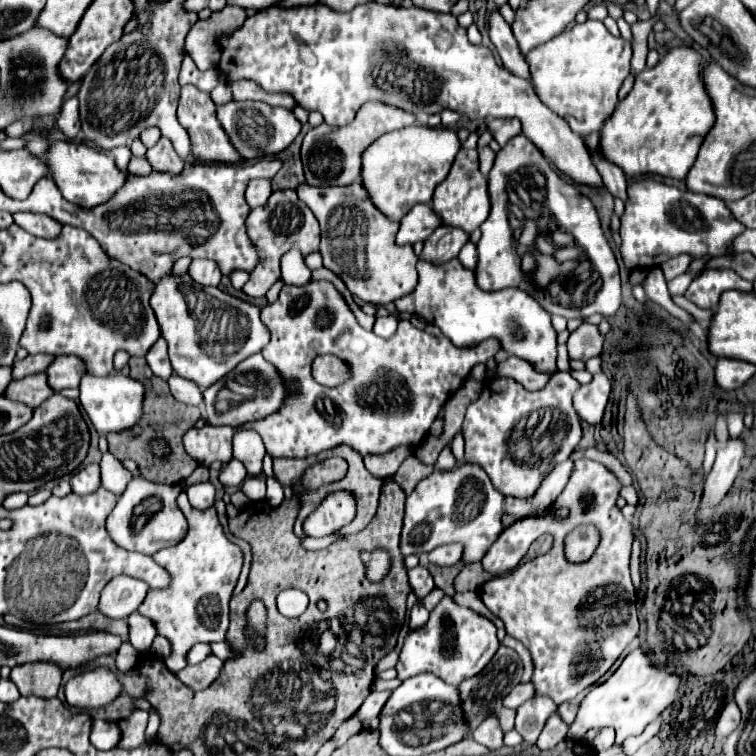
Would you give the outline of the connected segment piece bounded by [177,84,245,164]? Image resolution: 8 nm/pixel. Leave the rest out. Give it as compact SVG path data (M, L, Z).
M193 84L183 86L181 98L179 98L179 108L177 108L177 120L179 124L187 130L191 138L191 154L201 160L201 162L223 162L223 164L235 164L235 162L245 162L239 152L235 152L235 146L229 144L227 132L223 132L223 126L217 120L215 112L215 102L207 92L201 92Z

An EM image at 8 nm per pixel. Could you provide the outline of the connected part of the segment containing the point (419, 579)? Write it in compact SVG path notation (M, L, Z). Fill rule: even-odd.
M415 566L415 568L409 570L409 582L411 582L413 592L415 592L417 596L429 594L429 592L433 590L433 586L435 586L435 584L433 584L433 576L431 576L429 570L423 568L423 566Z

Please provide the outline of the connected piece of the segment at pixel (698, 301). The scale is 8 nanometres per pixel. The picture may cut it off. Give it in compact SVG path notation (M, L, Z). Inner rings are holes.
M703 270L687 288L685 298L702 309L715 310L719 304L721 292L741 290L751 292L753 284L743 280L737 274L719 274L719 270Z

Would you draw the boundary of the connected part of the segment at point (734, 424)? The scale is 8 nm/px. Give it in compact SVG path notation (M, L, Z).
M731 414L727 418L727 424L729 424L731 438L737 438L743 432L743 414Z

